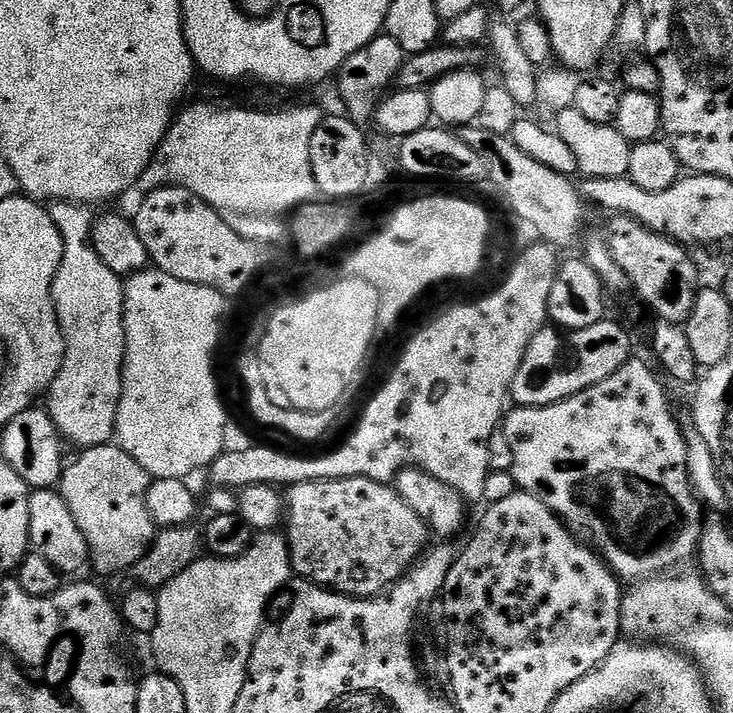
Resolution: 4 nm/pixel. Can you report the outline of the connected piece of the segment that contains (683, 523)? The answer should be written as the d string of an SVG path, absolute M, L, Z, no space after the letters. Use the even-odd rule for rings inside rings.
M636 358L629 359L628 363L622 365L613 376L598 382L598 386L590 386L556 404L547 404L537 408L516 406L513 409L513 412L511 409L503 417L502 430L506 438L510 438L510 446L514 446L514 466L511 474L516 480L517 489L536 496L550 511L561 517L574 536L583 540L589 548L600 553L600 559L616 573L621 581L639 582L657 574L667 573L669 570L679 569L684 566L679 566L679 564L684 564L691 556L693 559L697 555L700 535L704 529L705 513L702 511L702 504L697 499L687 474L685 429L682 425L680 426L675 414L672 413L672 404L668 401L668 392L664 389L663 382L642 361Z

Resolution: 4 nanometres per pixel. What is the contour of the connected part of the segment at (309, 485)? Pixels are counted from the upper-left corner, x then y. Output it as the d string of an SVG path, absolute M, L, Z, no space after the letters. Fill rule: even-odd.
M361 476L342 478L341 480L311 480L310 482L291 485L286 492L286 535L288 550L292 557L292 567L297 577L304 576L300 578L318 584L322 588L341 592L343 596L358 596L361 598L379 596L380 593L386 592L391 584L403 578L404 573L424 555L430 544L430 541L428 541L428 536L430 537L428 523L406 504L404 499L396 493L395 487L391 483L367 480Z

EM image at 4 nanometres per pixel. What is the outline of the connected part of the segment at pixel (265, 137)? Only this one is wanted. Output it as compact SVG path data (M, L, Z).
M190 104L173 119L150 166L146 166L140 176L139 191L147 194L159 188L185 188L190 190L190 194L202 198L202 202L210 204L224 219L226 226L233 228L238 235L257 242L278 239L286 232L286 217L289 213L299 209L301 204L309 203L315 197L312 195L317 195L316 179L310 162L310 138L314 138L314 130L318 130L318 126L324 121L325 113L316 108L251 112L248 108Z

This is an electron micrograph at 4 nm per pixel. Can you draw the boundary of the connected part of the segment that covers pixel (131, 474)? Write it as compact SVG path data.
M112 442L85 448L79 455L73 464L71 461L65 467L58 491L86 538L91 567L96 567L104 576L127 573L146 555L158 533L158 526L146 506L148 472Z

